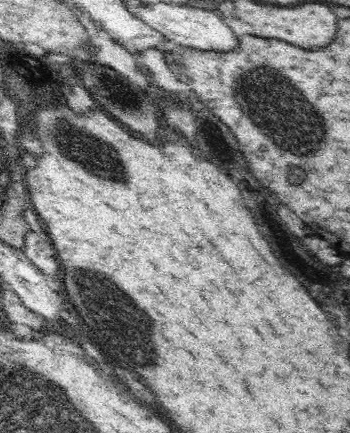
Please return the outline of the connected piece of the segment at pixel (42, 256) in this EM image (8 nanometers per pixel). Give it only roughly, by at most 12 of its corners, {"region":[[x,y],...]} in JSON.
{"region":[[30,230],[22,248],[40,272],[58,271],[54,247],[46,235]]}

